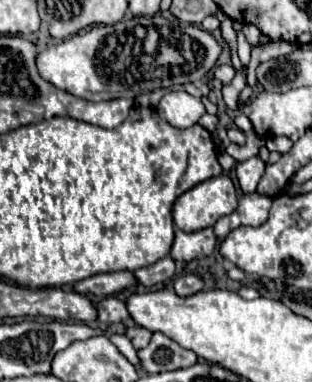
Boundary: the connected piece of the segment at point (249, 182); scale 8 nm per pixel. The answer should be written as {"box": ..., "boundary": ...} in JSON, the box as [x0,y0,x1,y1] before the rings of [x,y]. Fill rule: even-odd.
{"box":[237,157,265,193],"boundary":[[[251,157],[247,161],[237,163],[237,179],[245,193],[253,193],[265,175],[265,163],[259,157]]]}

